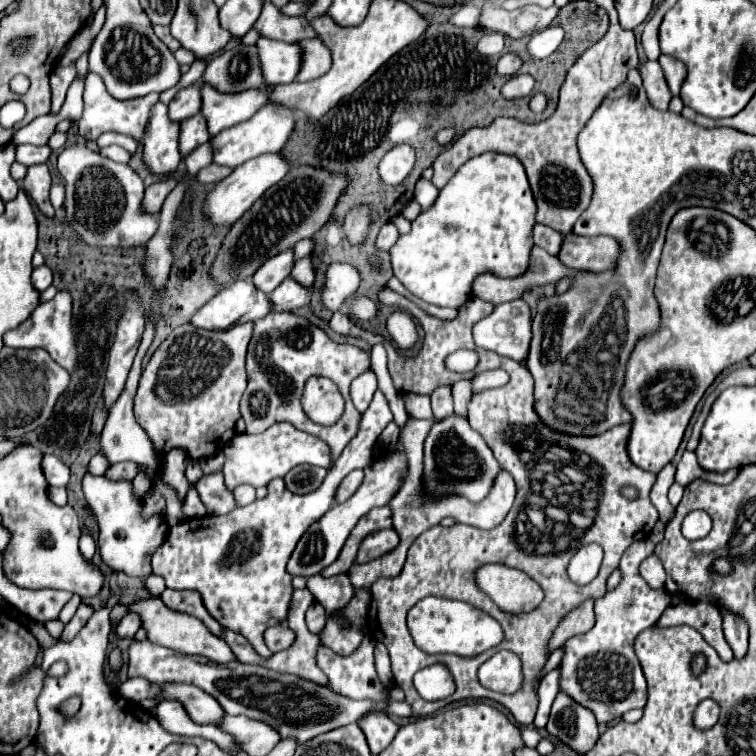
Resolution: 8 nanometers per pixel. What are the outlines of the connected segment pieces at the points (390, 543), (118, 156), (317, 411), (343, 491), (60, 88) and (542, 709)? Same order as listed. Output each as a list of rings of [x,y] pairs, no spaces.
[[[380,530],[380,532],[372,532],[366,536],[366,540],[362,540],[360,548],[356,556],[359,563],[367,563],[370,560],[376,560],[388,552],[392,552],[398,544],[398,536],[394,530]]]
[[[120,146],[102,148],[100,154],[106,156],[106,158],[110,158],[110,160],[114,160],[114,162],[128,162],[128,160],[130,160],[130,154],[128,154],[124,148],[120,148]]]
[[[312,376],[302,394],[304,412],[318,424],[332,426],[344,411],[345,401],[337,386],[327,378]]]
[[[354,470],[354,472],[350,472],[350,474],[342,480],[342,484],[340,484],[340,488],[338,488],[336,502],[340,504],[340,502],[348,500],[348,498],[358,490],[358,484],[362,482],[362,478],[364,478],[364,472],[362,472],[362,470]]]
[[[70,64],[66,68],[56,68],[50,76],[50,88],[52,88],[52,108],[50,112],[56,114],[60,112],[64,98],[66,98],[66,90],[70,86],[70,82],[76,78],[76,66]]]
[[[552,670],[542,678],[542,682],[538,686],[538,712],[534,718],[536,728],[546,726],[548,716],[550,716],[550,706],[552,706],[556,694],[558,694],[558,672]]]

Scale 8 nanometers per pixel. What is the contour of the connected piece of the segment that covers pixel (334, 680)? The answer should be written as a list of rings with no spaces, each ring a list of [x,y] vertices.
[[[366,636],[360,644],[360,648],[352,656],[338,656],[330,648],[320,646],[318,650],[318,666],[328,676],[328,682],[332,690],[338,694],[362,700],[382,700],[384,686],[378,680],[376,668],[374,668],[374,640]]]

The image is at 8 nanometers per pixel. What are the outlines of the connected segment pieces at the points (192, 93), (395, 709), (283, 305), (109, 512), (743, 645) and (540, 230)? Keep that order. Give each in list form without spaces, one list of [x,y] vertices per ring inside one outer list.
[[[192,84],[184,90],[180,90],[172,102],[168,104],[168,116],[172,122],[184,122],[188,116],[194,116],[200,110],[200,86],[202,84]]]
[[[390,700],[390,704],[388,704],[388,714],[396,714],[396,716],[410,718],[410,716],[412,716],[412,708],[410,708],[406,702],[394,702],[394,700]]]
[[[284,280],[284,284],[280,284],[280,288],[276,288],[268,300],[272,304],[272,312],[294,312],[296,308],[308,306],[310,304],[310,290],[302,288],[298,282]]]
[[[84,476],[84,494],[88,504],[92,506],[98,524],[100,524],[100,536],[98,536],[98,550],[102,554],[104,564],[108,564],[116,572],[124,572],[128,576],[150,576],[150,558],[152,554],[164,544],[164,538],[168,536],[168,524],[162,516],[154,516],[150,520],[140,518],[140,502],[132,496],[132,484],[130,482],[112,482],[104,476]]]
[[[724,612],[722,618],[724,618],[724,636],[734,652],[734,660],[742,660],[748,652],[748,626],[740,616],[730,612]]]
[[[536,224],[534,226],[534,245],[544,248],[548,254],[554,256],[558,254],[560,240],[562,240],[560,232],[543,224]]]

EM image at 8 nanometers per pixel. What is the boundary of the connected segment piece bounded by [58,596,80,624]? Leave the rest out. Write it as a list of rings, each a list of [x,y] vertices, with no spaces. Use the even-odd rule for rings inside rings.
[[[72,596],[72,600],[62,608],[62,612],[60,612],[58,620],[60,620],[62,624],[68,624],[68,620],[74,616],[74,612],[76,612],[78,604],[80,604],[80,596]]]

